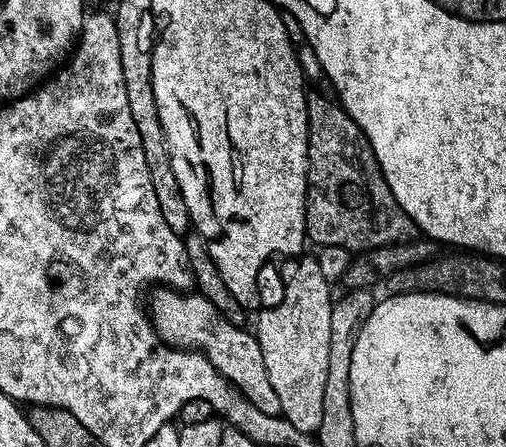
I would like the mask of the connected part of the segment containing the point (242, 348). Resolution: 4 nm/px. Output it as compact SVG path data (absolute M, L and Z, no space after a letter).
M163 284L157 285L152 292L149 298L147 295L146 310L153 328L167 346L203 352L210 364L214 364L222 377L235 386L247 402L254 404L258 412L280 414L278 396L270 385L270 376L266 376L262 348L255 333L248 331L247 334L244 326L230 324L230 320L220 315L218 308L198 292L181 292Z

